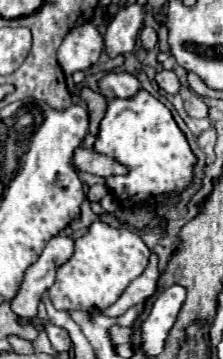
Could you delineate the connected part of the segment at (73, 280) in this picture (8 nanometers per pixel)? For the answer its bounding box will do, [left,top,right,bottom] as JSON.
[48,225,150,311]

